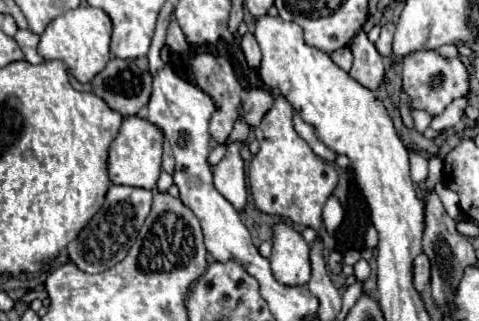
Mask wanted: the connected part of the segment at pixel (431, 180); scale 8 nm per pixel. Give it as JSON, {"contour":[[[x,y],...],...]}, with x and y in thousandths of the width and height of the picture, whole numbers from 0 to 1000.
{"contour":[[[904,489],[894,511],[894,555],[875,586],[889,598],[904,592],[908,573],[925,558],[925,523],[925,502]]]}

